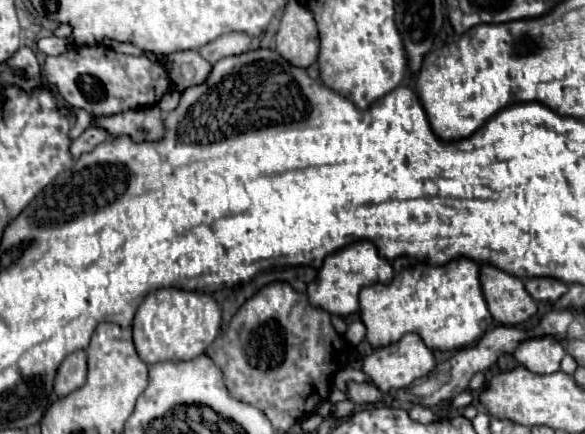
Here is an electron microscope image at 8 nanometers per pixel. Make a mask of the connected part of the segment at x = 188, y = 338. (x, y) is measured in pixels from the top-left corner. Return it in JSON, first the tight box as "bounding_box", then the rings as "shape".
{"bounding_box":[132,288,220,364],"shape":[[[160,288],[146,296],[132,324],[134,346],[146,364],[186,362],[206,352],[220,332],[220,308],[210,294],[196,294],[176,288]]]}

